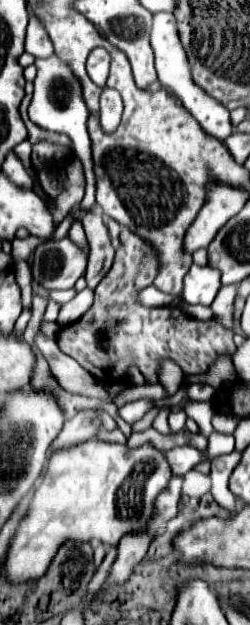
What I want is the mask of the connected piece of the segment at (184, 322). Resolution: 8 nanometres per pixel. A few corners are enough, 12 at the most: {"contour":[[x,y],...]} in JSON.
{"contour":[[129,228],[93,306],[57,332],[97,380],[199,376],[233,332],[153,310],[157,250]]}

